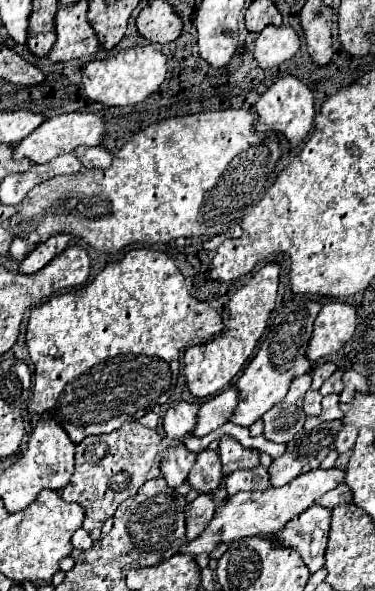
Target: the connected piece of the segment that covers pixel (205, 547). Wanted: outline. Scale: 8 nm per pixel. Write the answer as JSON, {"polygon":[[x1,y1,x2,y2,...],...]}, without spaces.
{"polygon":[[331,467,331,469,311,469,299,477,295,477,293,481,289,481,283,487,269,487,265,491,241,491,233,497,229,497,227,505,221,507,213,521,209,523,209,527,205,529,205,533,201,533,201,537,187,541,183,545,183,553,195,557,199,553,211,553,213,547,217,543,227,543,233,539,241,539,241,537,251,537,251,535,267,535,267,533,277,533,279,529,283,529,293,517,297,517,299,513,303,513,305,509,309,509,311,505,315,505,315,501,319,497,323,497,327,491,335,489,339,483,345,481,345,471]]}

